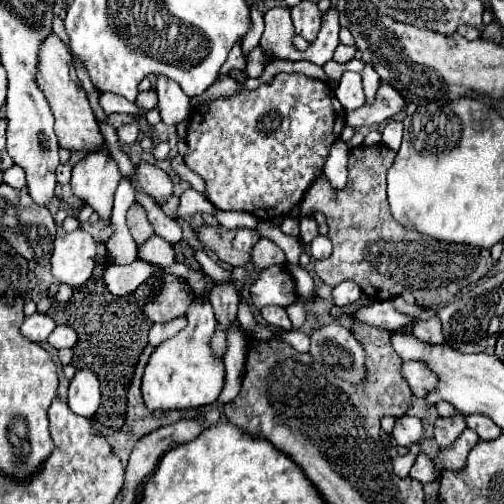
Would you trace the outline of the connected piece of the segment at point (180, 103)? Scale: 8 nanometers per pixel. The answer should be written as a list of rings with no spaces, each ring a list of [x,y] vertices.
[[[156,76],[156,94],[158,94],[158,110],[162,122],[168,126],[176,126],[186,120],[190,110],[190,98],[180,90],[176,82],[166,76]]]

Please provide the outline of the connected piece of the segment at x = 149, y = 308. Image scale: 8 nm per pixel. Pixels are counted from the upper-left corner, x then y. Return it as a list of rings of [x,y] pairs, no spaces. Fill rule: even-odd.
[[[156,274],[164,280],[162,292],[144,306],[144,314],[152,322],[170,322],[178,316],[186,316],[188,306],[192,304],[192,290],[184,286],[178,276],[172,274]]]

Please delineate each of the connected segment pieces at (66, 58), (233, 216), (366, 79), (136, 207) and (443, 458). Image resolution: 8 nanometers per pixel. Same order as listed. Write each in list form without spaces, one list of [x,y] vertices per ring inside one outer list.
[[[50,32],[38,50],[38,72],[36,72],[36,84],[48,98],[50,110],[54,114],[54,132],[58,136],[58,144],[68,150],[98,150],[102,146],[102,134],[98,128],[98,122],[92,114],[90,102],[86,98],[86,92],[82,90],[82,84],[76,76],[72,56],[68,52],[68,46]]]
[[[216,210],[216,220],[220,226],[234,230],[241,226],[247,226],[249,229],[256,229],[258,226],[258,218],[250,212],[224,212],[224,210]]]
[[[364,64],[364,70],[362,70],[362,82],[364,82],[364,92],[368,96],[368,102],[374,100],[374,94],[378,90],[378,84],[380,84],[380,76],[372,70],[372,66]]]
[[[132,204],[132,208],[128,210],[128,216],[126,216],[126,224],[138,246],[144,244],[154,234],[152,224],[146,218],[146,210],[140,204]]]
[[[466,428],[454,442],[454,446],[450,448],[440,448],[434,456],[434,468],[438,468],[440,472],[444,470],[462,470],[464,464],[466,464],[466,458],[468,458],[468,452],[472,450],[472,446],[478,442],[480,438],[470,430]]]

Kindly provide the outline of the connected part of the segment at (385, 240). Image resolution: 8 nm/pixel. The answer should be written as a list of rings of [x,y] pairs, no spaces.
[[[384,144],[352,148],[348,154],[348,182],[342,190],[332,188],[326,176],[308,189],[299,218],[322,212],[330,228],[328,238],[334,244],[334,250],[326,260],[314,262],[314,270],[328,286],[354,280],[372,300],[390,300],[402,292],[412,292],[420,304],[432,308],[446,306],[464,286],[474,284],[488,274],[500,258],[502,244],[496,244],[490,250],[448,244],[400,226],[400,222],[392,218],[386,200],[386,172],[394,158],[396,152]]]

